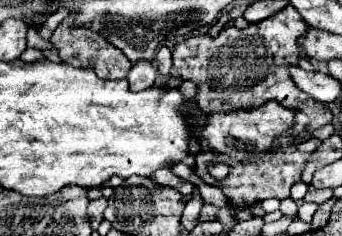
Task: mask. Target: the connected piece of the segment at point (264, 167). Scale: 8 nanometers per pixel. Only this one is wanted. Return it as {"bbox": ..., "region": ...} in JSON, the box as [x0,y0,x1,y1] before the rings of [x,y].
{"bbox":[194,134,320,208],"region":[[[282,134],[280,138],[276,138],[274,140],[274,146],[272,146],[274,150],[270,150],[272,154],[268,154],[258,164],[254,164],[254,166],[232,166],[230,176],[224,178],[224,180],[220,180],[220,182],[214,180],[214,178],[210,178],[210,174],[206,172],[206,162],[208,160],[202,160],[202,158],[204,158],[204,154],[210,152],[210,148],[208,148],[206,142],[202,142],[202,154],[198,154],[196,168],[194,168],[196,170],[196,176],[200,176],[206,184],[218,186],[226,194],[226,198],[232,202],[234,208],[248,208],[248,206],[252,206],[256,202],[266,200],[266,198],[284,200],[284,198],[290,196],[292,184],[296,184],[300,180],[300,174],[302,174],[302,170],[306,166],[306,158],[320,146],[320,140],[316,140],[316,138],[310,138],[308,142],[294,146],[294,144],[288,142],[288,136],[290,134],[286,134],[286,136]]]}

